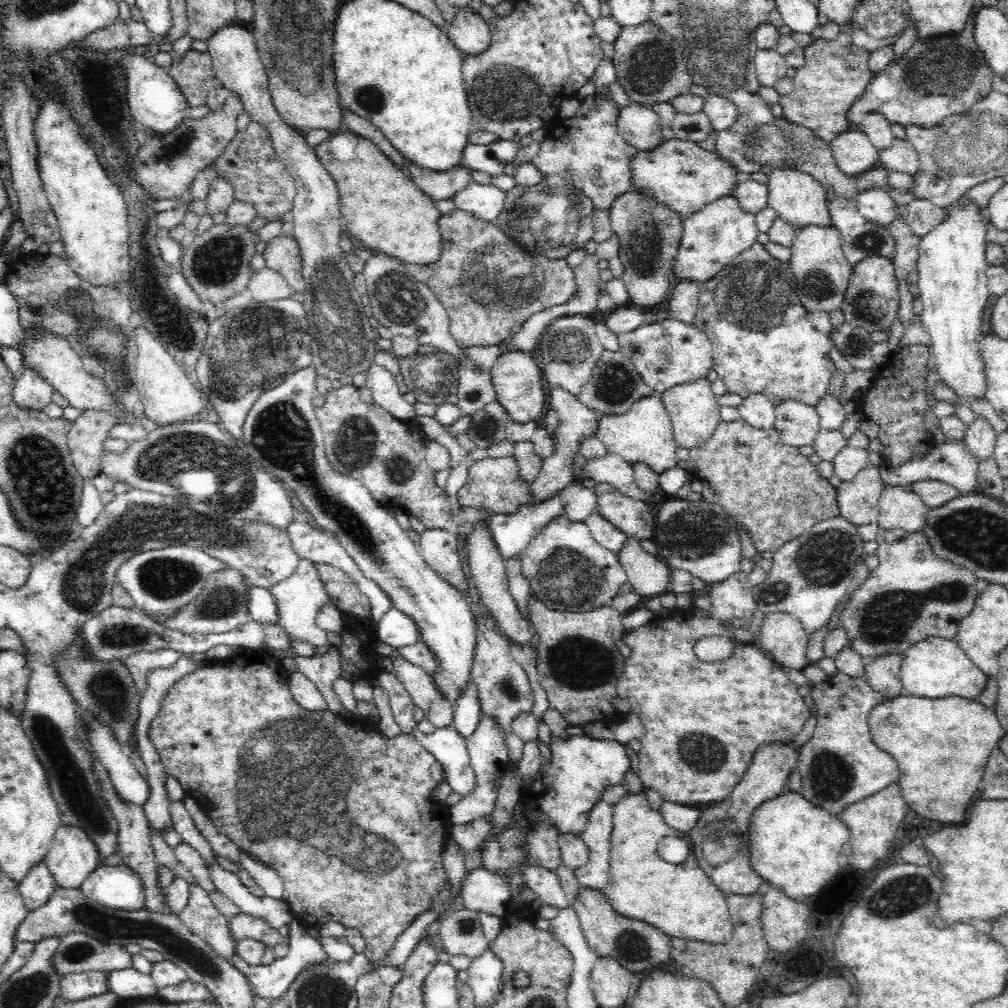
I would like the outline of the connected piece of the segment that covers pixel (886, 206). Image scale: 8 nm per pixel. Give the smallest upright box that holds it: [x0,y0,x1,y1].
[857,188,897,228]

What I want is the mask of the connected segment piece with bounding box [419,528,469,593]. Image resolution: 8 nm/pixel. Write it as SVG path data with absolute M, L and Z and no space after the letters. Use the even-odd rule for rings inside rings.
M426 529L420 536L419 552L424 561L450 585L455 585L466 593L469 583L458 559L456 537L454 531Z

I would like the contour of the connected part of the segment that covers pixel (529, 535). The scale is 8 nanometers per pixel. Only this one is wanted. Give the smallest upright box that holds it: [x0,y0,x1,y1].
[485,494,563,560]

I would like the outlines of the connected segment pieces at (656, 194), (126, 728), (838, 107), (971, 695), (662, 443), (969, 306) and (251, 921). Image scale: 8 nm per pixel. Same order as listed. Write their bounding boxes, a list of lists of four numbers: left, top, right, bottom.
[[630,140,737,219],[52,628,140,755],[779,26,874,144],[900,638,987,701],[595,392,678,476],[917,206,988,399],[229,912,290,949]]

